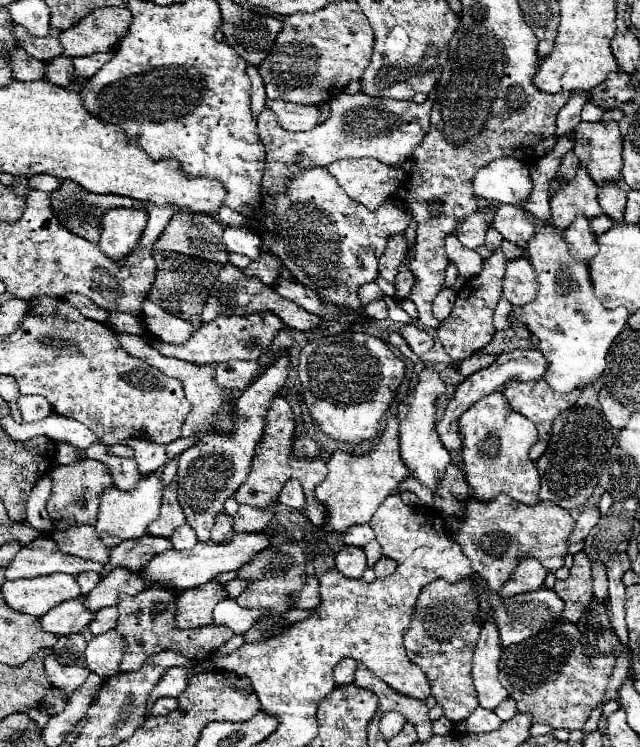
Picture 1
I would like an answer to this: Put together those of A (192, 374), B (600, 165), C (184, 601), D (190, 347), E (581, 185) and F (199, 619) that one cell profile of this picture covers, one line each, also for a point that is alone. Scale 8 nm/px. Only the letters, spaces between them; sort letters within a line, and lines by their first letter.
A
B
C F
D
E

